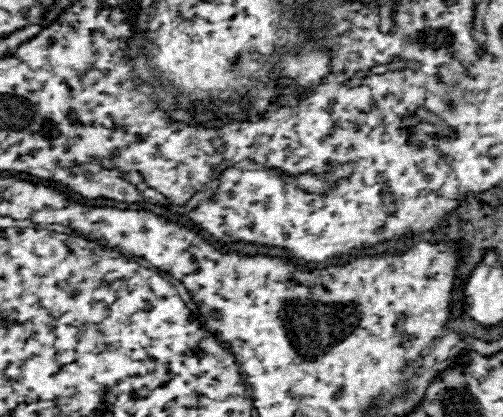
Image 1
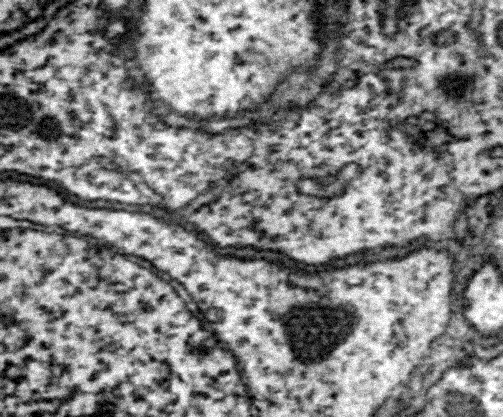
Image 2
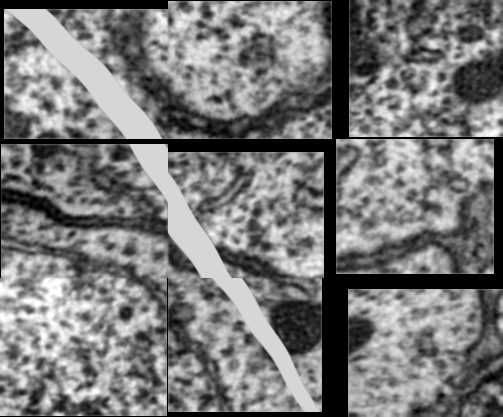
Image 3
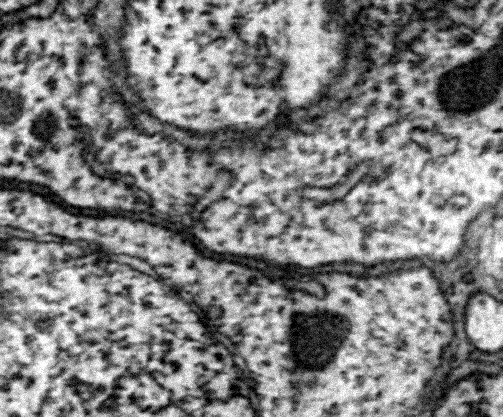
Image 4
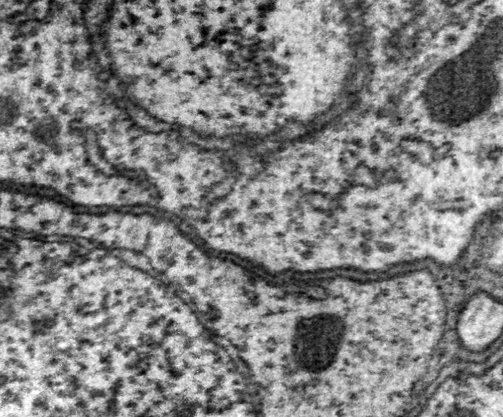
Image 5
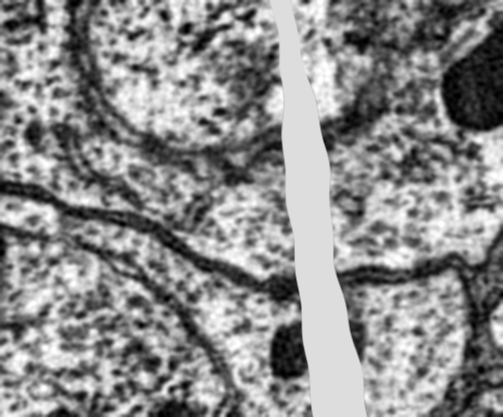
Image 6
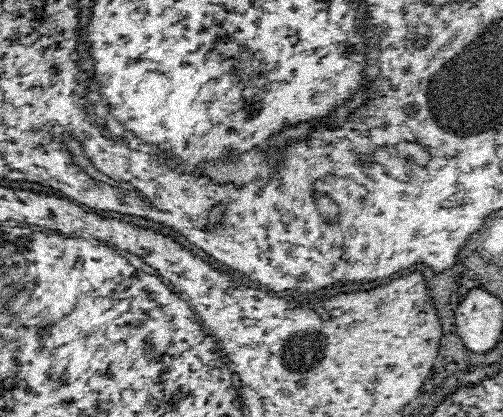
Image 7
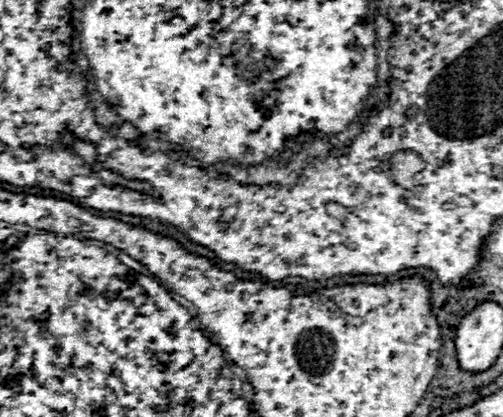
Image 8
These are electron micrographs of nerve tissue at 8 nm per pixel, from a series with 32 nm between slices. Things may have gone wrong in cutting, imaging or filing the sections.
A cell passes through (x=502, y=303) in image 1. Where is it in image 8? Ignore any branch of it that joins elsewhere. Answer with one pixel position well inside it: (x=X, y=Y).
(x=479, y=341)

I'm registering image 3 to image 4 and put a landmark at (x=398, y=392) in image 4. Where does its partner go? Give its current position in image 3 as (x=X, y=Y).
(x=421, y=396)

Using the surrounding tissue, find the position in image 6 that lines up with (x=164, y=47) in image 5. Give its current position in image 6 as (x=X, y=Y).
(x=150, y=48)

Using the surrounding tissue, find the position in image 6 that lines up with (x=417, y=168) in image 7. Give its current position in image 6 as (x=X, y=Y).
(x=442, y=169)

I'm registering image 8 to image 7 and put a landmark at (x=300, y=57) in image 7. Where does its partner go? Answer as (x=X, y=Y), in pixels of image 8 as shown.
(x=306, y=49)

